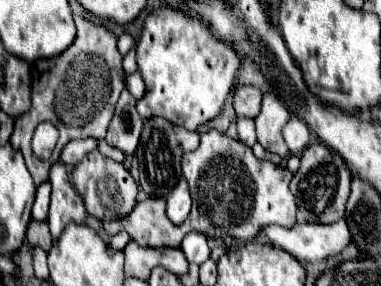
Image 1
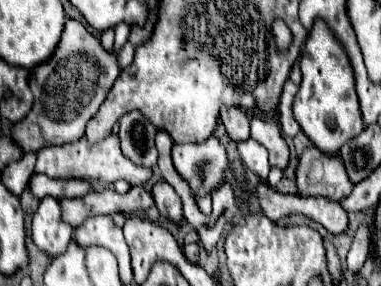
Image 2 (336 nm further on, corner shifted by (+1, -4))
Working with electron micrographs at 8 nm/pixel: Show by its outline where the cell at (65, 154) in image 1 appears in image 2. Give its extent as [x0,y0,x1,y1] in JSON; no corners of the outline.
[1,154,35,196]

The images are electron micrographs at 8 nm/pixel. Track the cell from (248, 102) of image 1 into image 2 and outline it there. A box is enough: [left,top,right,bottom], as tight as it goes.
[221,106,249,142]

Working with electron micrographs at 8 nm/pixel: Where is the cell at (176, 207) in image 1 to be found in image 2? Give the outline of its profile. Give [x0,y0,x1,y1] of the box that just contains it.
[151,182,183,226]

